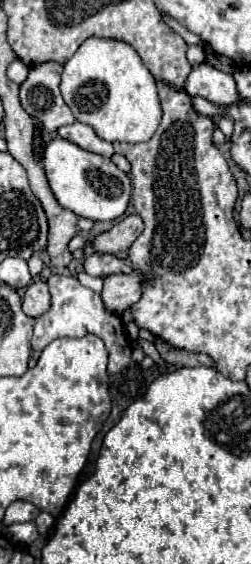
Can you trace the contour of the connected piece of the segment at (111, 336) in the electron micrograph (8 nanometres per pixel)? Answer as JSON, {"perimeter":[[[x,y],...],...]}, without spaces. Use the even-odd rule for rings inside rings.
{"perimeter":[[[49,276],[47,278],[49,284],[49,294],[51,294],[51,306],[47,312],[43,312],[41,316],[35,318],[35,326],[33,326],[33,338],[31,338],[31,346],[33,350],[43,350],[49,342],[57,340],[57,338],[83,338],[87,334],[95,334],[99,336],[107,350],[109,350],[109,374],[117,374],[119,370],[123,370],[129,362],[131,362],[131,342],[125,336],[125,324],[117,314],[107,312],[101,294],[85,288],[75,276]]]}

